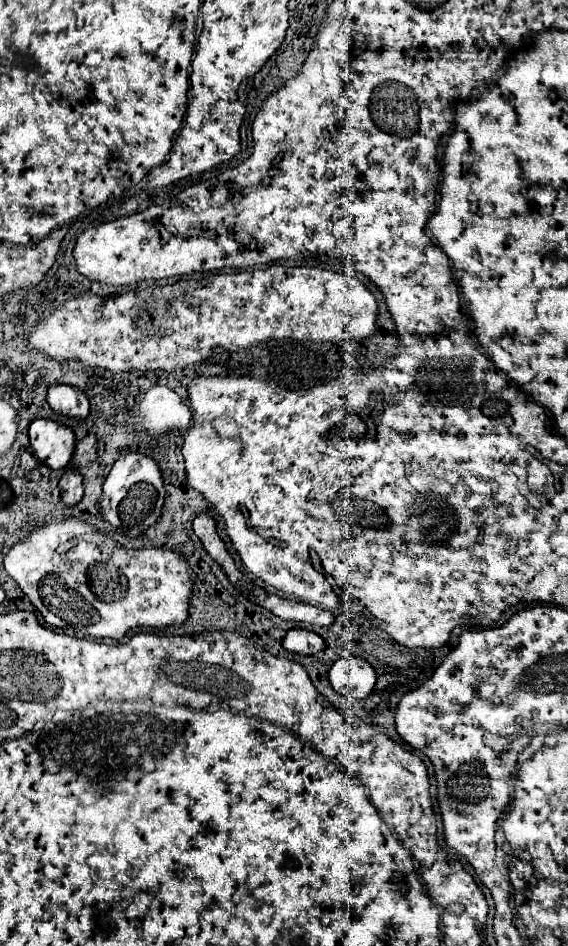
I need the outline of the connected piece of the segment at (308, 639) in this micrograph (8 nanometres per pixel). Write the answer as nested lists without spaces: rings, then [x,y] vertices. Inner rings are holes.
[[[291,629],[285,639],[283,639],[283,647],[287,651],[299,653],[299,655],[315,655],[321,649],[325,649],[325,641],[321,635],[307,631],[307,629]]]

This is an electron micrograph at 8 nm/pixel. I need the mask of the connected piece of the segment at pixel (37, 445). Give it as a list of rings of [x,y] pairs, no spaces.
[[[35,419],[29,427],[31,447],[39,461],[51,469],[65,469],[75,451],[75,433],[53,419]]]

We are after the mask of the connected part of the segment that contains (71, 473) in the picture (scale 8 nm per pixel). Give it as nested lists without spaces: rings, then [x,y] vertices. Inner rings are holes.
[[[77,467],[65,469],[63,477],[59,479],[59,489],[61,497],[67,505],[75,505],[83,497],[83,475],[77,471]]]

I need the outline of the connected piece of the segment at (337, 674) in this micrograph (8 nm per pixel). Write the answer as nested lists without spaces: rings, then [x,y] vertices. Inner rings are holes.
[[[349,655],[333,663],[333,667],[329,669],[329,681],[337,693],[353,699],[365,699],[371,695],[377,675],[365,659]]]

